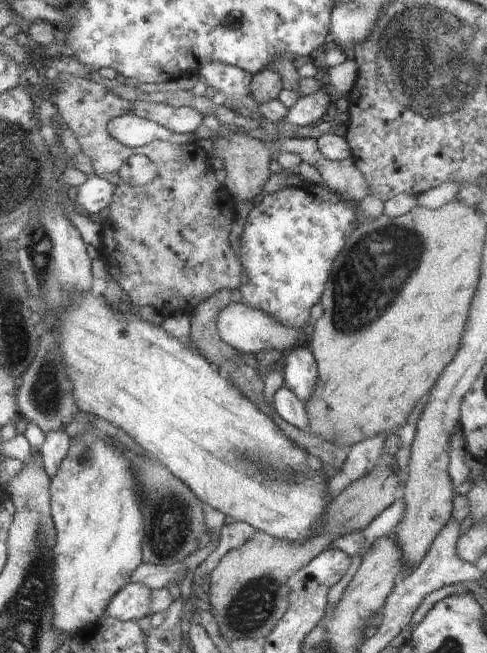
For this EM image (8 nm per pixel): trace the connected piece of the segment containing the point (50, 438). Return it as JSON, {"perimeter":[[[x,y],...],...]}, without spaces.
{"perimeter":[[[65,430],[47,431],[43,436],[44,441],[39,449],[38,458],[40,458],[42,468],[45,469],[47,476],[52,478],[68,453],[71,439]]]}

